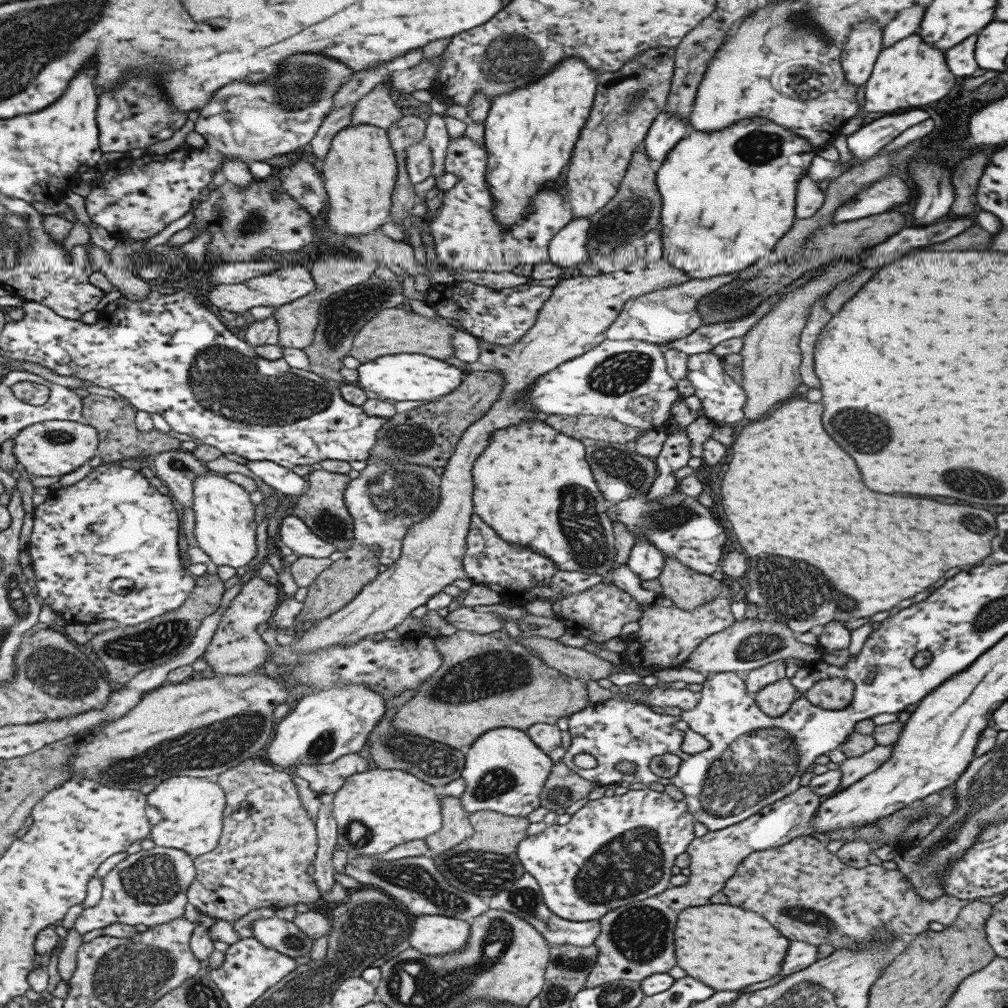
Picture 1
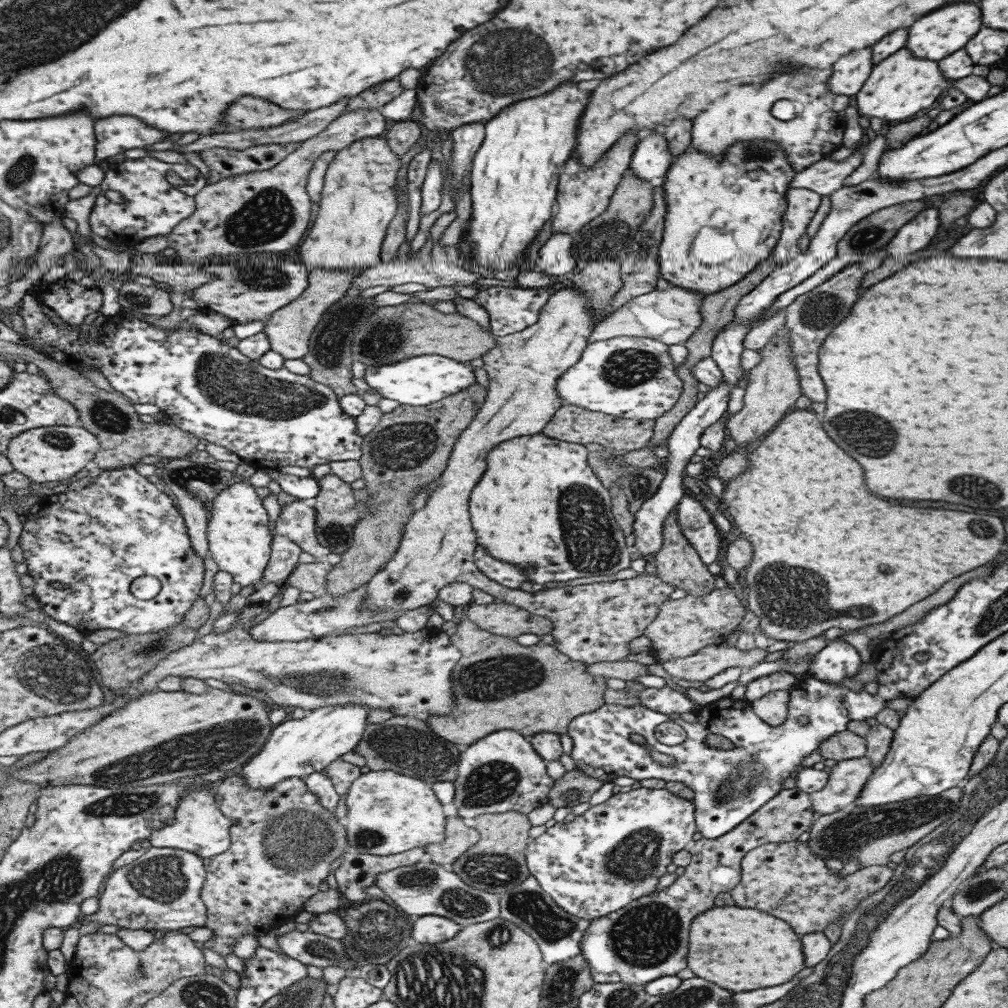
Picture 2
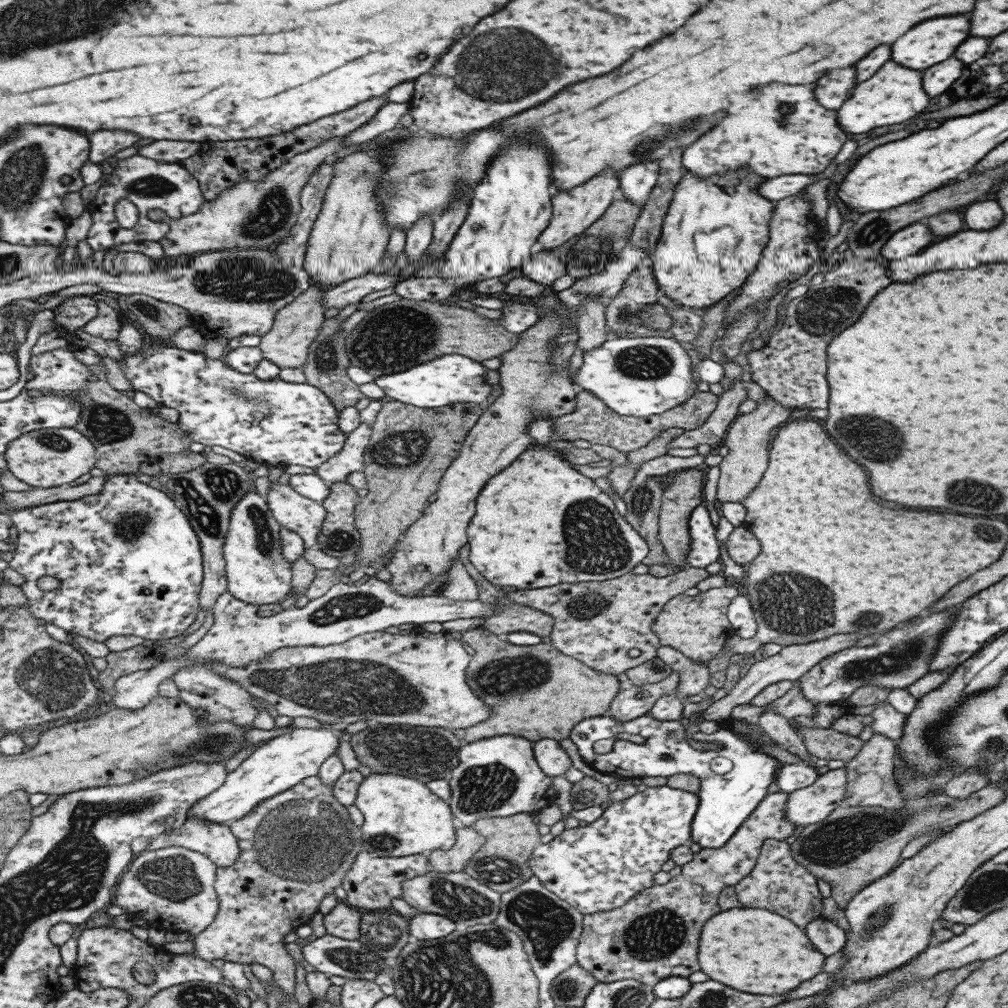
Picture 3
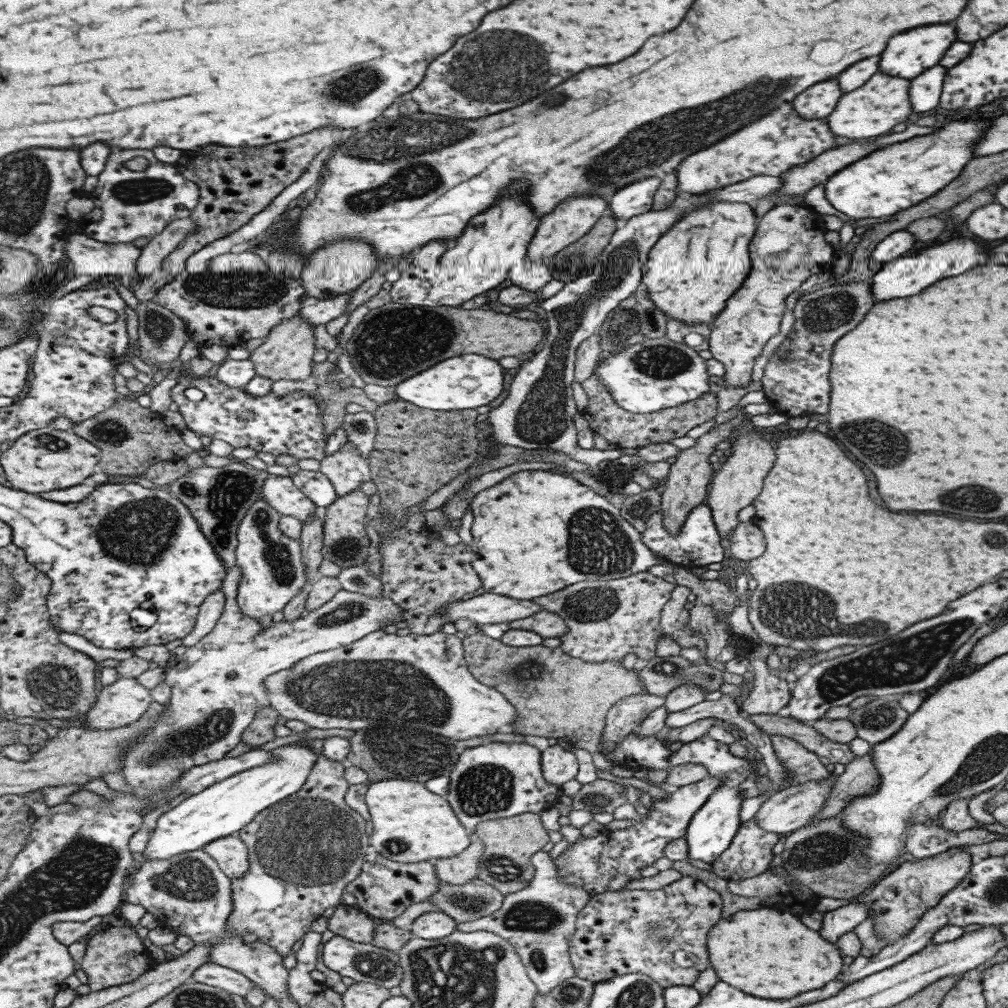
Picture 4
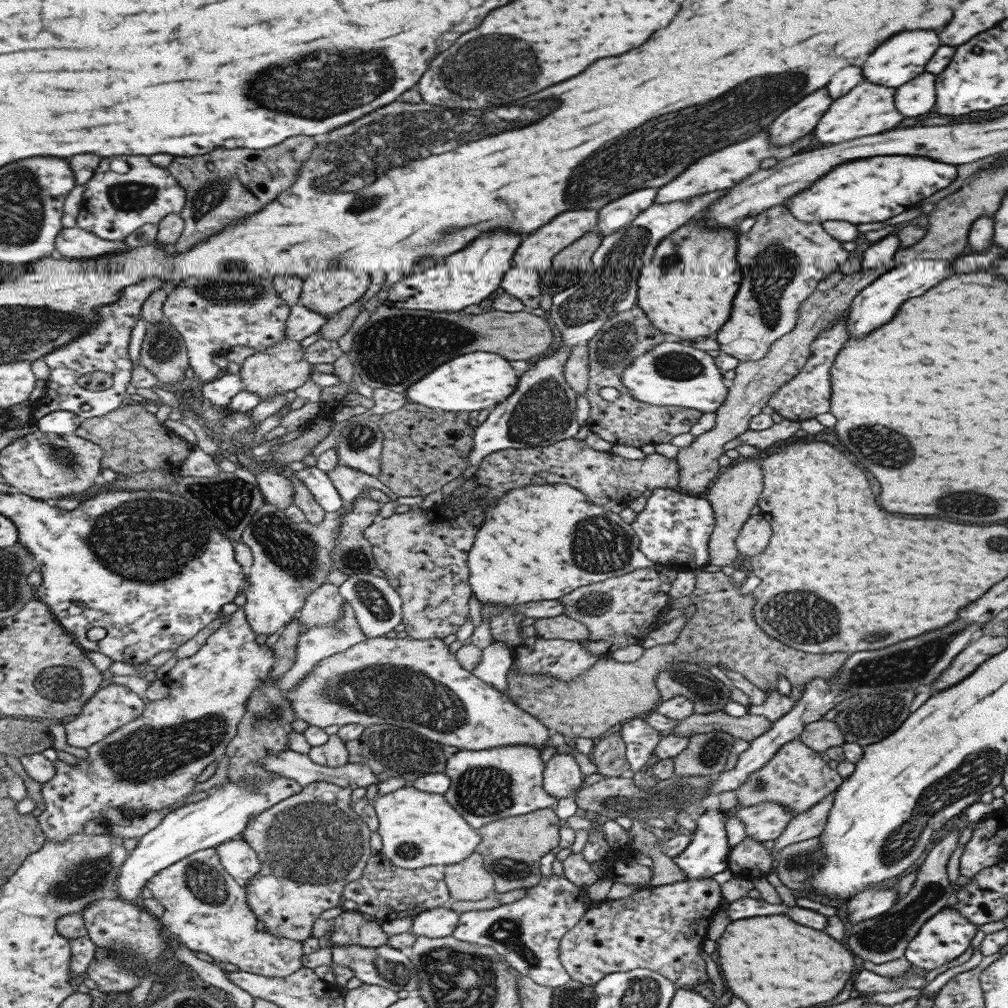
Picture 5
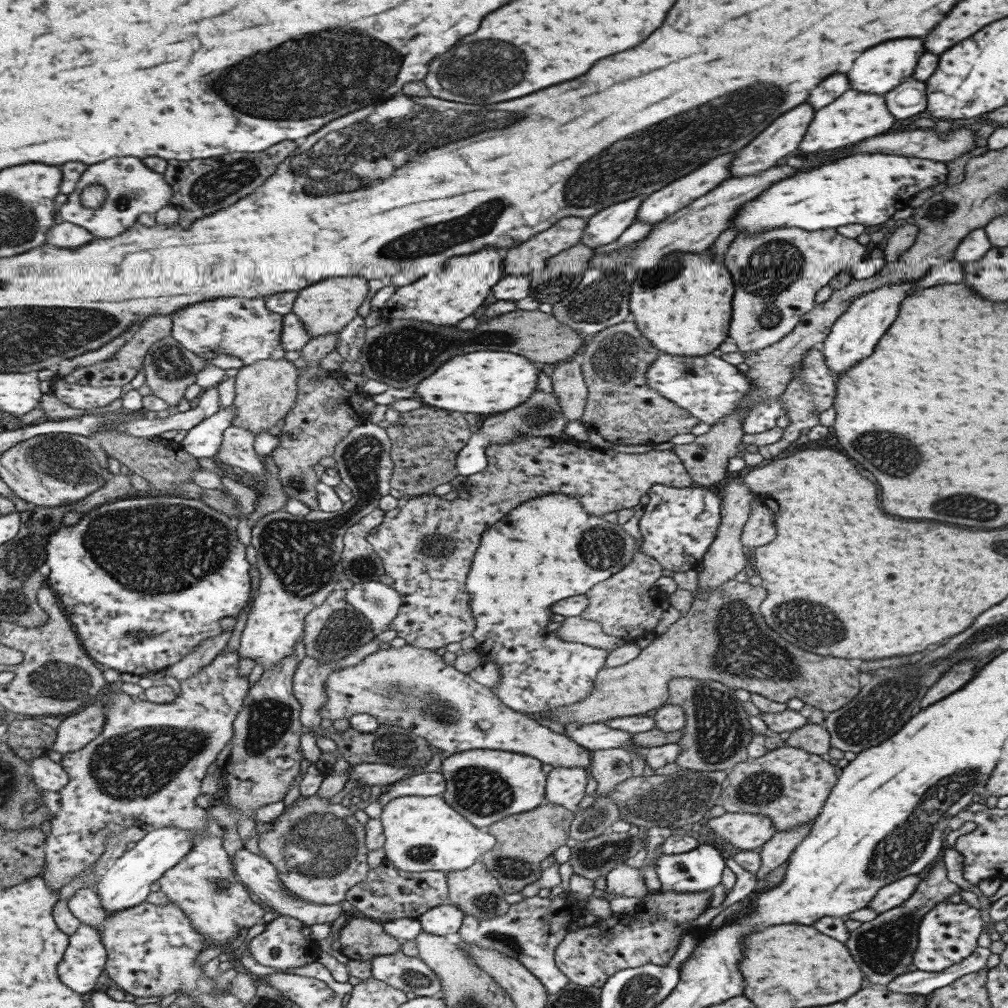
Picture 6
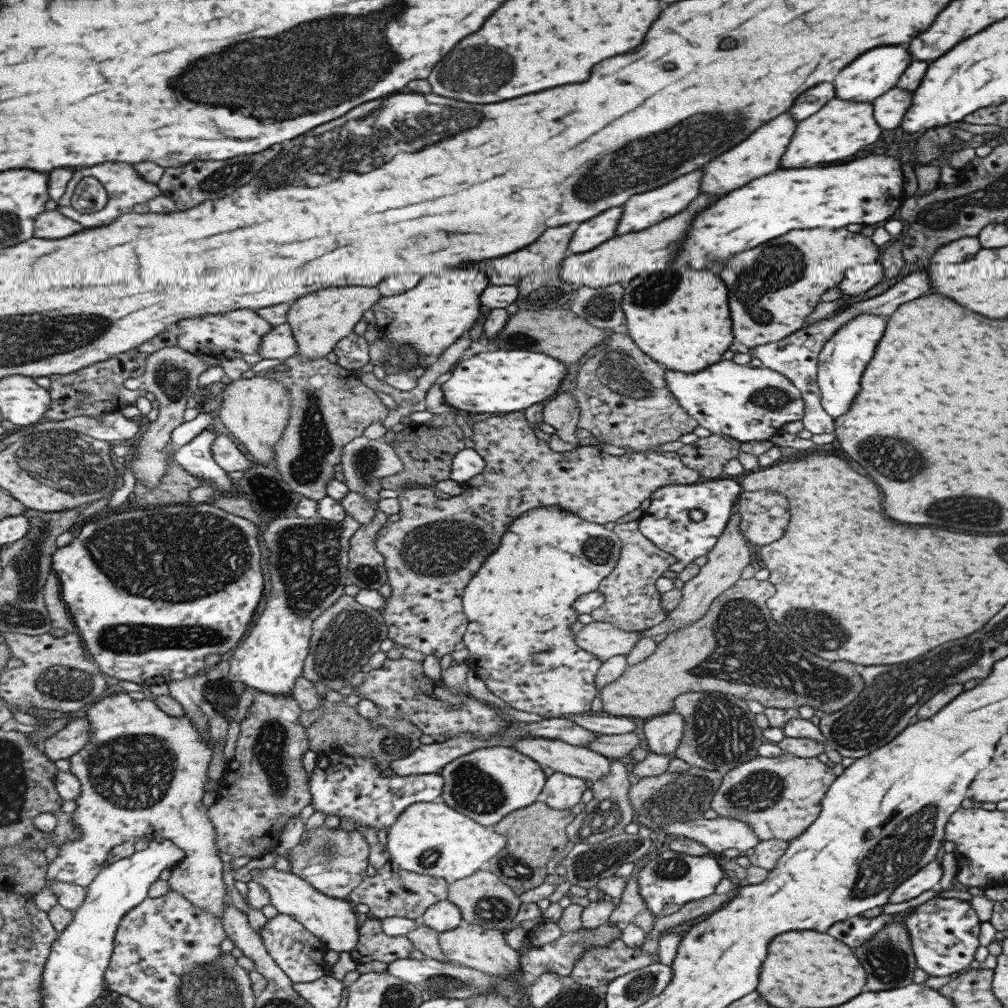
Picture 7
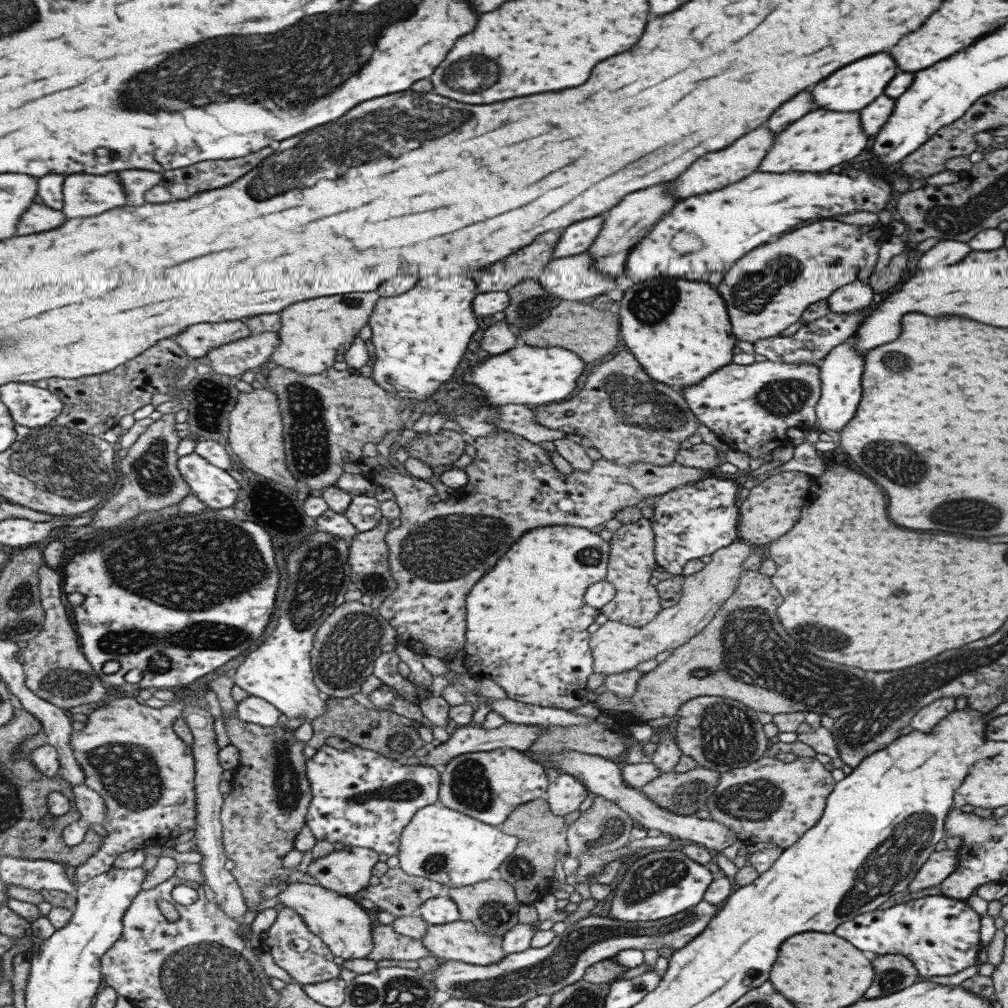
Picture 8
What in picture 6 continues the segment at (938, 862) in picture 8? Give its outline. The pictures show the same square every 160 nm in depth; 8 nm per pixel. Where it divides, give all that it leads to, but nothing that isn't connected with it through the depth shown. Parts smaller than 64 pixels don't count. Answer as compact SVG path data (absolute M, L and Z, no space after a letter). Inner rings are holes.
M909 875L882 886L875 893L872 901L866 904L866 908L880 913L899 906L899 904L911 896L911 893L915 890L919 881L920 879L917 875Z

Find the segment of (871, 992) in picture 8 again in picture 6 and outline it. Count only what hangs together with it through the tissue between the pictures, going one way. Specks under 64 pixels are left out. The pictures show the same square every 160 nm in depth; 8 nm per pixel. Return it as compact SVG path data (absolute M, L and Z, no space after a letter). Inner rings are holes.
M939 857L924 870L923 876L907 900L899 906L878 913L868 922L862 922L848 934L844 944L853 961L859 966L867 985L874 988L885 986L893 977L907 972L918 941L919 921L935 904L955 899L959 890L957 885L947 880L944 862Z

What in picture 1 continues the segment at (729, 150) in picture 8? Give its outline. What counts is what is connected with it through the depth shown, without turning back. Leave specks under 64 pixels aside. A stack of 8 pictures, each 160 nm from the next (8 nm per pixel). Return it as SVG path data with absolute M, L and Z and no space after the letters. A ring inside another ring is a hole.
M865 20L859 26L853 26L841 48L839 60L847 82L855 88L865 83L881 49L881 30L875 22Z

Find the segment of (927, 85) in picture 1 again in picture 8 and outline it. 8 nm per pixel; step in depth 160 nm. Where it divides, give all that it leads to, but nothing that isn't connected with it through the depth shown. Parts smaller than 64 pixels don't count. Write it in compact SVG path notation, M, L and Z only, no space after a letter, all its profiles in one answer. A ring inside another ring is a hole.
M813 110L789 124L777 134L769 154L761 160L759 172L825 172L855 158L867 146L867 134L861 130L857 112Z

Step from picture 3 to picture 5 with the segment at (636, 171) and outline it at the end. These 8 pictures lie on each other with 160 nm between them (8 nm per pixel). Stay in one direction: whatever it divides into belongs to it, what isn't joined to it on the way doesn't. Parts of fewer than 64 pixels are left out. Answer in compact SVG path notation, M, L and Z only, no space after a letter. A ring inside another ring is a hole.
M644 188L625 195L604 204L597 213L595 231L603 238L613 231L623 228L632 221L643 209L654 202L656 188Z

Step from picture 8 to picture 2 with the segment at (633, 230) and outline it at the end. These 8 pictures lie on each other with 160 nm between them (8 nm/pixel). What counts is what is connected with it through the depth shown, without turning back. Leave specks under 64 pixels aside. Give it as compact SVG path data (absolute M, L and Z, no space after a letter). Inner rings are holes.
M785 68L779 76L769 78L757 84L745 84L741 88L733 88L723 98L713 102L707 110L693 118L690 132L691 148L718 155L741 140L765 138L782 148L793 171L799 172L814 162L827 159L833 150L841 148L842 134L845 131L843 110L852 104L852 98L835 94L828 89L828 78L831 70L793 70ZM775 100L793 100L798 107L797 118L776 121L769 108Z

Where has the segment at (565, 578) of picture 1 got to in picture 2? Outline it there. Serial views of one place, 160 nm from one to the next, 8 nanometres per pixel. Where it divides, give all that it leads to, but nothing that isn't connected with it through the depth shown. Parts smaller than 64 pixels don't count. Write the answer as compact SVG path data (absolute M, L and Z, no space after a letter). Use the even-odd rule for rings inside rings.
M476 546L475 554L473 554L473 565L487 578L507 588L519 589L519 584L526 580L521 568L491 558L483 550L483 546Z

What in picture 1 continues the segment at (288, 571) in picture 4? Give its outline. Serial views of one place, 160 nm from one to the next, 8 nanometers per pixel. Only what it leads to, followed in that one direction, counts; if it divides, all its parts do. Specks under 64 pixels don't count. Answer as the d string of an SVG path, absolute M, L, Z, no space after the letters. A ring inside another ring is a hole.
M214 472L193 479L193 538L215 566L245 569L257 556L255 508L245 488Z

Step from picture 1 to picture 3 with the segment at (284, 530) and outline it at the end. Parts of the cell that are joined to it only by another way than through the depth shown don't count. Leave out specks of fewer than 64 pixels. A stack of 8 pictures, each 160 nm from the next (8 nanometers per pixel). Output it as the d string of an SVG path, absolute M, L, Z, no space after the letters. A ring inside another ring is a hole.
M272 483L265 497L271 517L283 527L299 535L305 549L316 545L317 534L322 526L324 510L320 502L313 501L293 491L287 485Z

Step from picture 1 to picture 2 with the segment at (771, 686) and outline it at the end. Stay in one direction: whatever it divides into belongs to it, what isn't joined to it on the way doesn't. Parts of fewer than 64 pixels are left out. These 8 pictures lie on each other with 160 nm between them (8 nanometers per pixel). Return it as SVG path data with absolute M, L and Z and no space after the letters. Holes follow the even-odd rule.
M774 690L750 701L751 710L769 726L779 726L788 713L789 693L786 690Z

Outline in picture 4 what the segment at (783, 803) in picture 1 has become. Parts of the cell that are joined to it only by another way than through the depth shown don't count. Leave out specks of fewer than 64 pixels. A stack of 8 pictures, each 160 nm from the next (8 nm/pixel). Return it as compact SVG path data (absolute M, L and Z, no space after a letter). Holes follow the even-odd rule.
M755 819L742 822L729 843L729 846L710 864L711 874L727 881L741 880L761 874L772 859L771 848L779 842L779 835L772 832L765 832L757 826ZM681 875L678 880L656 890L605 891L587 899L575 919L573 936L569 941L569 958L576 978L593 984L616 978L623 974L639 973L649 976L663 989L668 986L691 985L706 970L708 962L706 936L708 930L720 919L717 894L695 877ZM688 951L695 956L697 965L682 968L673 962L673 952Z

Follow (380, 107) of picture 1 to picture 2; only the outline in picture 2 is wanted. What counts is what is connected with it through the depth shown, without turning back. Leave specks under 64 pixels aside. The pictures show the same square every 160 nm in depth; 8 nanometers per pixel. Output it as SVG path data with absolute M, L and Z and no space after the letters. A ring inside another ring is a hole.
M358 108L341 113L323 131L303 140L275 166L207 183L192 196L193 212L166 235L168 247L176 252L175 260L182 265L203 267L215 260L293 248L304 238L309 224L311 204L306 182L313 161L322 152L337 152L361 138L378 137L387 127L387 120L377 109Z

